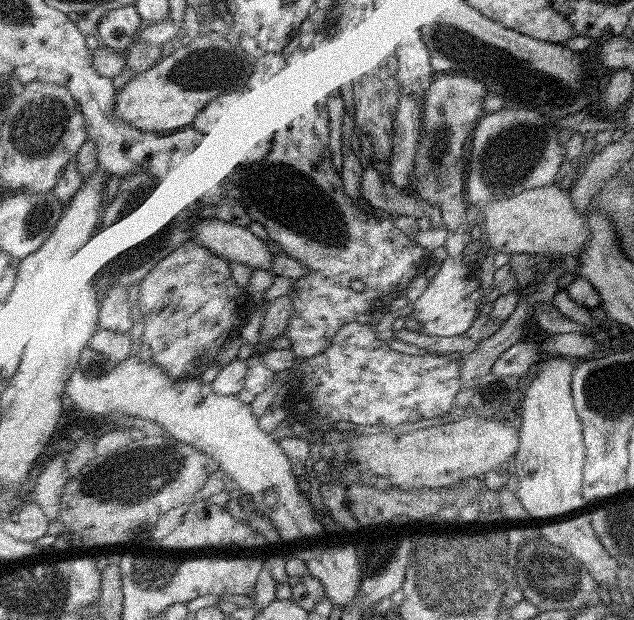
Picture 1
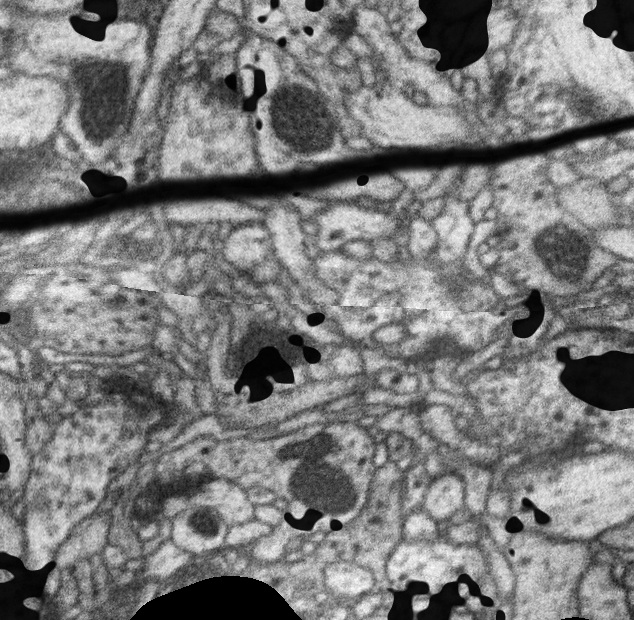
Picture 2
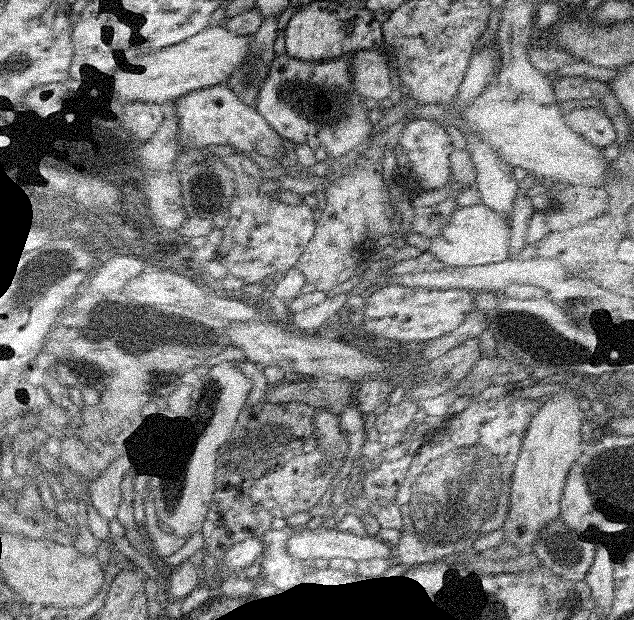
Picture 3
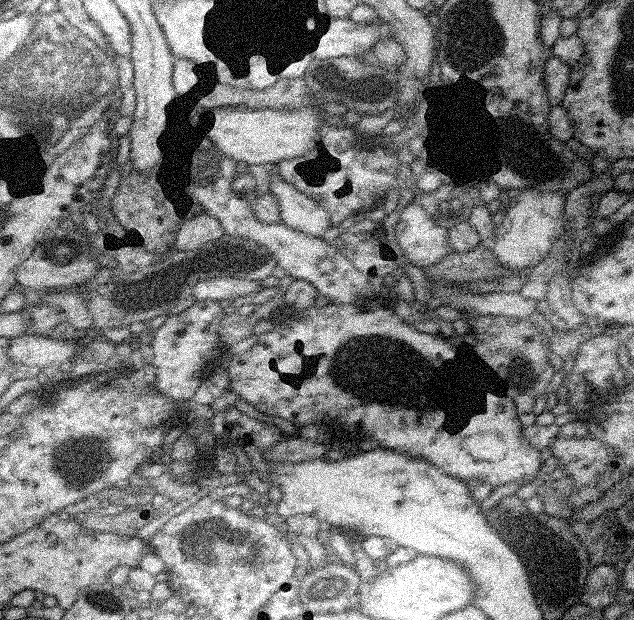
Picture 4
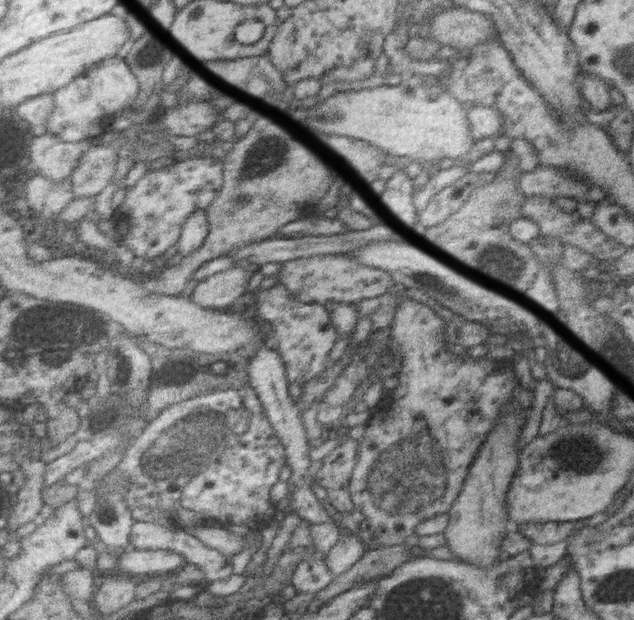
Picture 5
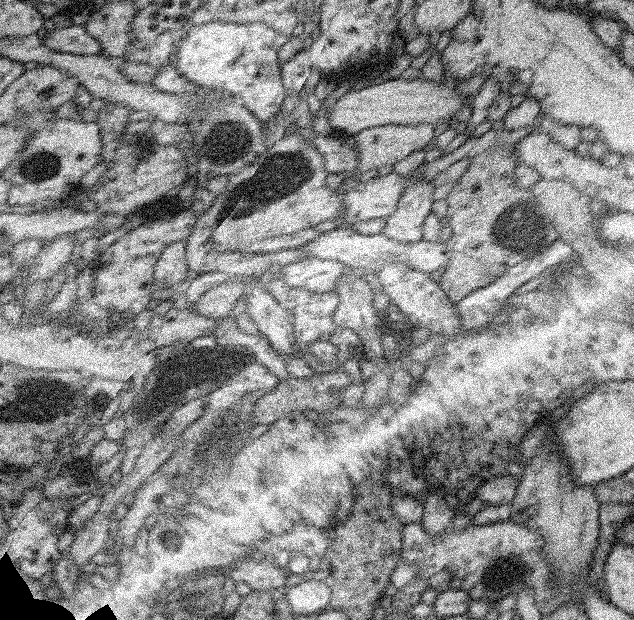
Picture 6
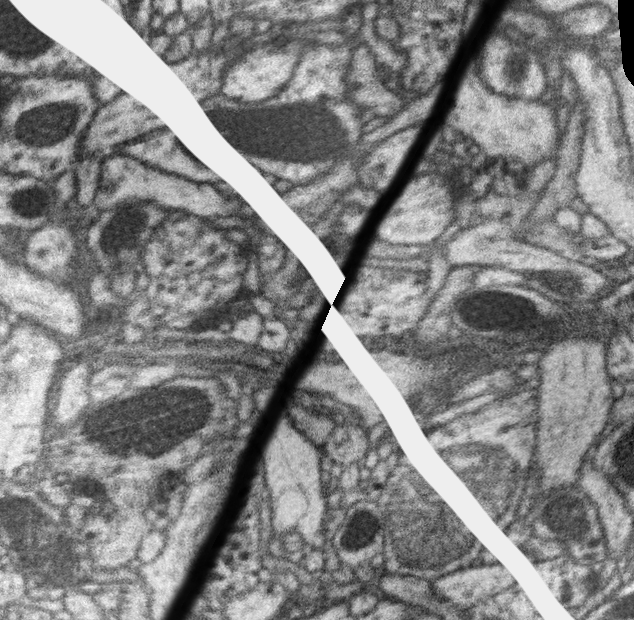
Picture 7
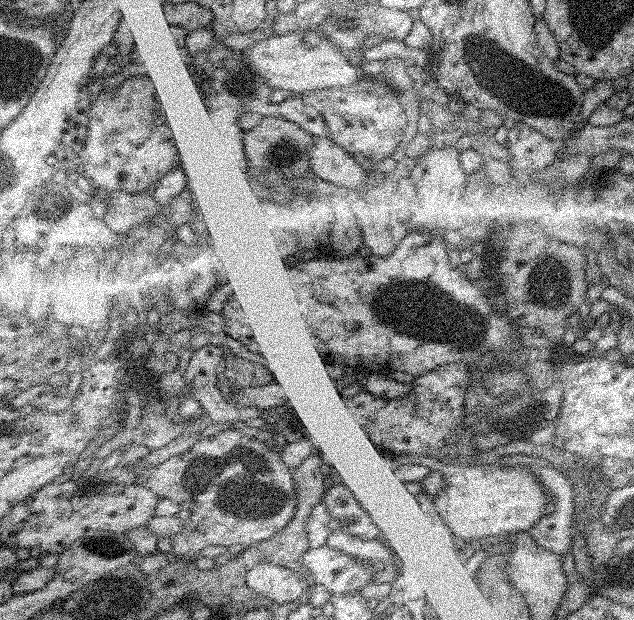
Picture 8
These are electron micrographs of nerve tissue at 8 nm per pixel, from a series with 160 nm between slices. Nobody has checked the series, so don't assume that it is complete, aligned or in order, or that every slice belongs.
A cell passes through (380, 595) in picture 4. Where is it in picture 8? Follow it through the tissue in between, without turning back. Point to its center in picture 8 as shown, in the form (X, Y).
(490, 500)

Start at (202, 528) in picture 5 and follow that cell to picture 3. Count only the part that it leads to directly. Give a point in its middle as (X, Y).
(321, 543)

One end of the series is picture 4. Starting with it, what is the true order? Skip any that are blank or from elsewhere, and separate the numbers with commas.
4, 8, 2, 6, 5, 3, 7, 1

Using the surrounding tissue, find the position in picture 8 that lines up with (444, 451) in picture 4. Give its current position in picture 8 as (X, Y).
(473, 383)

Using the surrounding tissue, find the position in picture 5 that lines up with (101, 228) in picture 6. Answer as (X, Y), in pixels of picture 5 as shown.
(129, 169)

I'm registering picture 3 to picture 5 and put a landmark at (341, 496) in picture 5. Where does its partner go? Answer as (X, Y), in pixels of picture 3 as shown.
(392, 503)

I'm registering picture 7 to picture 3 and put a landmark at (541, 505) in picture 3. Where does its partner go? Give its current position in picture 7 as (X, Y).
(561, 493)

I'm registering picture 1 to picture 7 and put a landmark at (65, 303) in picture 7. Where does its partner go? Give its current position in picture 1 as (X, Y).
(63, 358)

